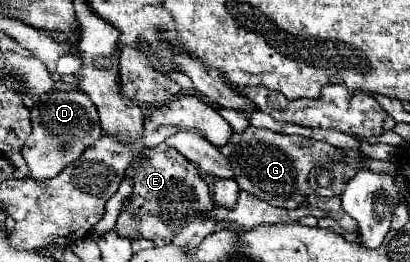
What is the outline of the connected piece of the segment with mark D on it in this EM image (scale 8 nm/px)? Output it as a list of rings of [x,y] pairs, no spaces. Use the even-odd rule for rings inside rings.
[[[50,91],[34,99],[32,103],[32,135],[22,147],[22,155],[30,169],[32,179],[56,177],[66,165],[74,163],[84,147],[92,145],[100,135],[102,127],[94,103],[84,91]]]

